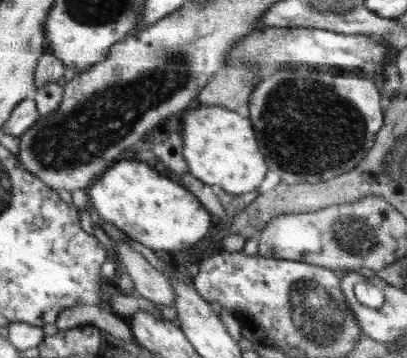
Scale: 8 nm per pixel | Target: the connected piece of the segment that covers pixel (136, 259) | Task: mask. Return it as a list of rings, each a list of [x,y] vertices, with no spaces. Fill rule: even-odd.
[[[115,243],[113,253],[123,271],[131,277],[135,293],[153,303],[174,306],[174,293],[168,278],[151,266],[145,256],[131,247],[131,243]]]

